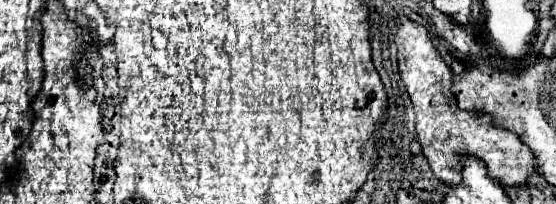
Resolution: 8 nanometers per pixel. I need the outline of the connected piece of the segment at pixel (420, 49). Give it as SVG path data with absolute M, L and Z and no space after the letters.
M400 16L398 22L400 28L394 40L398 46L398 68L402 82L410 94L412 106L416 110L416 134L434 176L450 186L460 184L462 158L468 154L482 160L486 164L488 176L500 186L526 188L528 178L536 172L534 152L524 142L520 142L520 138L514 132L494 128L488 122L488 118L460 110L456 104L456 96L452 92L454 74L430 42L426 28L418 26L406 16Z

